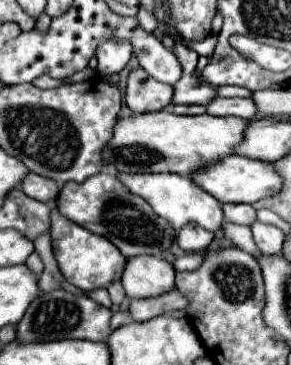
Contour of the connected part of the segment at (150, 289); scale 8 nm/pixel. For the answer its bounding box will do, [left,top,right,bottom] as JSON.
[121,255,175,299]

